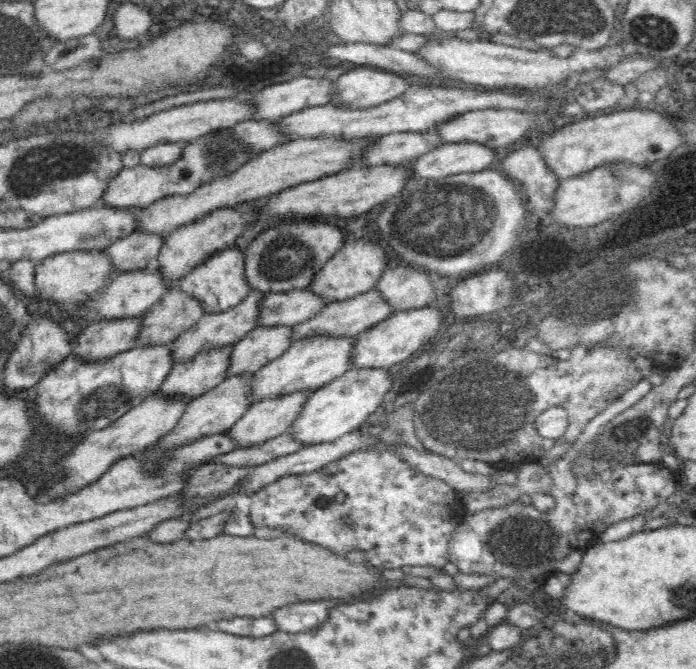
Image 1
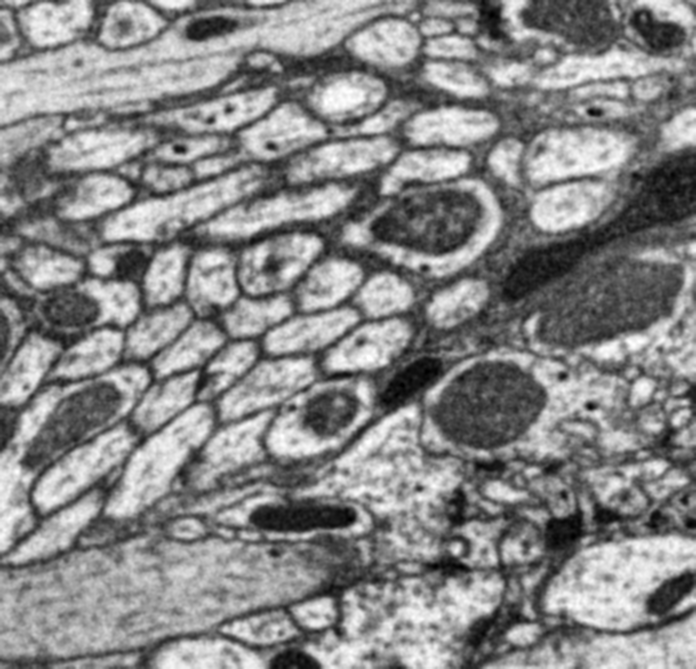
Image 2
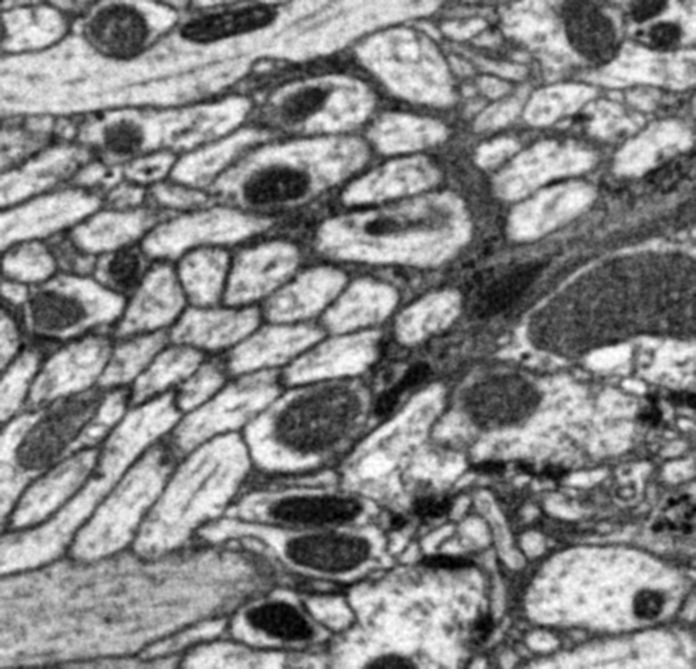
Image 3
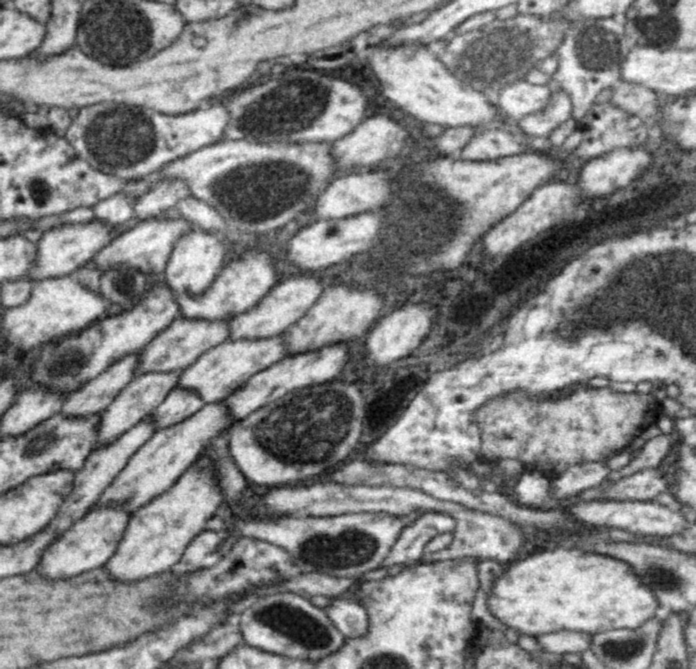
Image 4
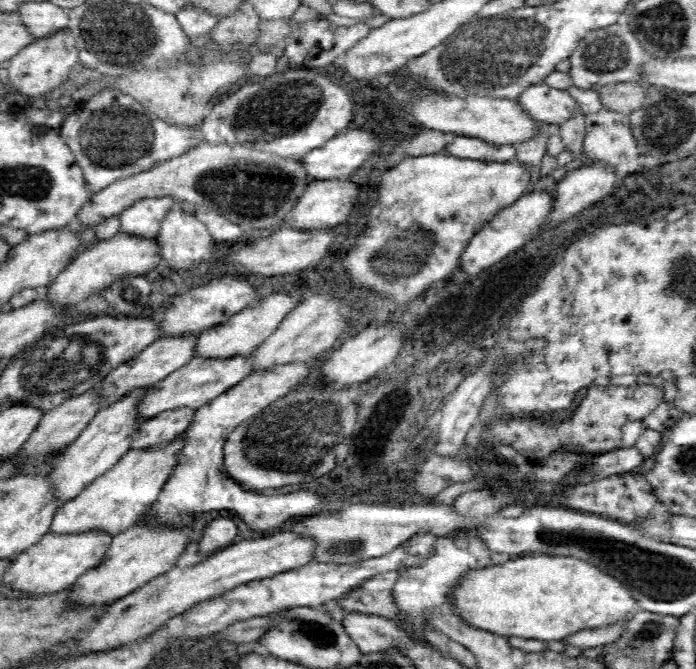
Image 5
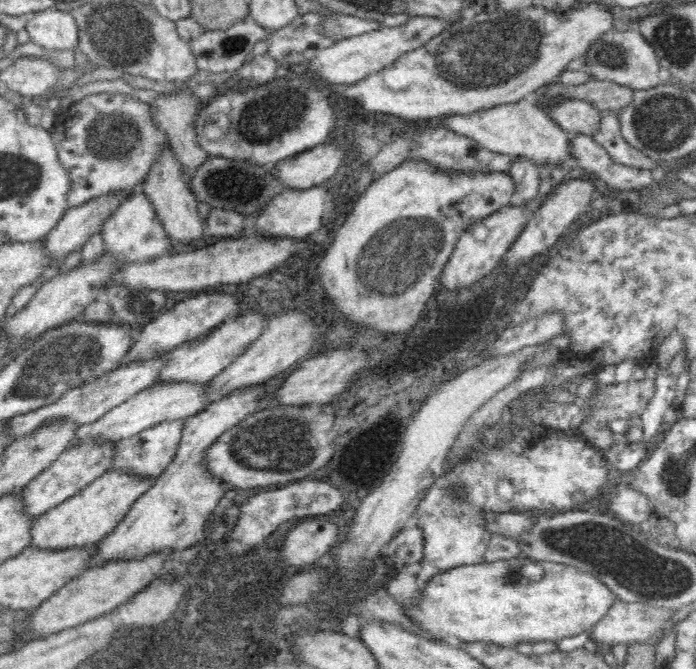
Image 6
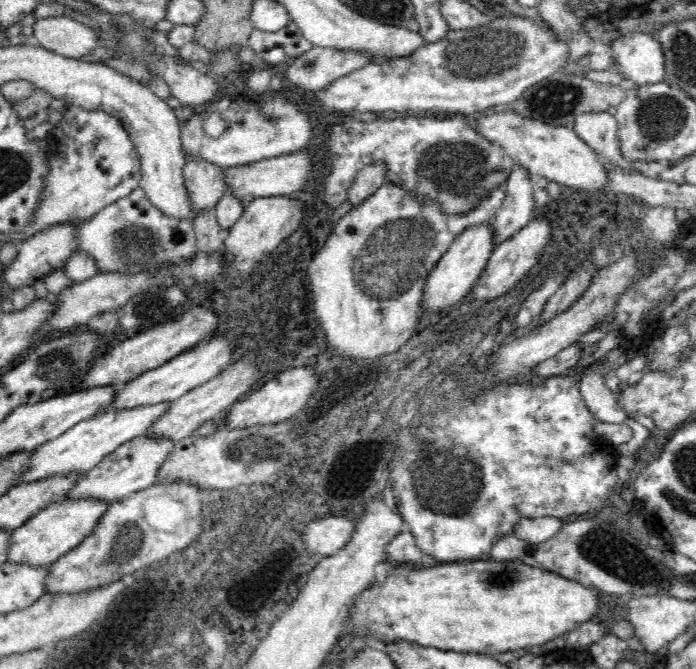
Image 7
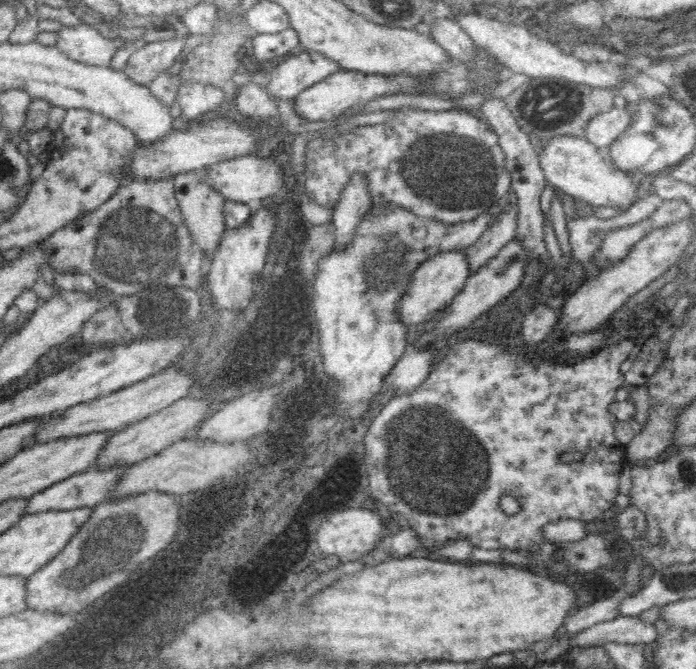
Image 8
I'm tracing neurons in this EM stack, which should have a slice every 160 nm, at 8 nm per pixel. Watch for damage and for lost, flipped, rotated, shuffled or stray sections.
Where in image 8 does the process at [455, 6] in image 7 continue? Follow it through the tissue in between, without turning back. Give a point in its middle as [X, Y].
[522, 53]

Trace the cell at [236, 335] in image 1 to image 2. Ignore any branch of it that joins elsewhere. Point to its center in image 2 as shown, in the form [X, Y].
[198, 344]

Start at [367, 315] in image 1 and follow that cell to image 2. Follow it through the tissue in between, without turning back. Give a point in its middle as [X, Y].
[304, 334]

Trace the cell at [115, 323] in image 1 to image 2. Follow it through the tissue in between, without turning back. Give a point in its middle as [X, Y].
[100, 351]

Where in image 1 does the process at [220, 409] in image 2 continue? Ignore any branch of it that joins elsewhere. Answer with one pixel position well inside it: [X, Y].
[312, 363]

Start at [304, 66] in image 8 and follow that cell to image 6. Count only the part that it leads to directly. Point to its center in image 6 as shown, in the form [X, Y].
[352, 60]

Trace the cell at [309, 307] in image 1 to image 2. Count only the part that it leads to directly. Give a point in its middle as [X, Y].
[250, 318]

